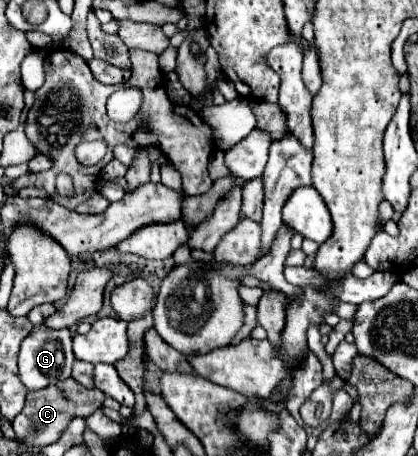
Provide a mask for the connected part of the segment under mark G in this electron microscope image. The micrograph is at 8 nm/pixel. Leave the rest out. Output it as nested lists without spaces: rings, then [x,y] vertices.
[[[37,325],[27,339],[21,343],[19,353],[19,379],[27,387],[27,391],[39,391],[43,387],[55,385],[71,375],[71,365],[75,361],[75,355],[71,351],[71,333],[69,329],[47,329],[43,325]]]

